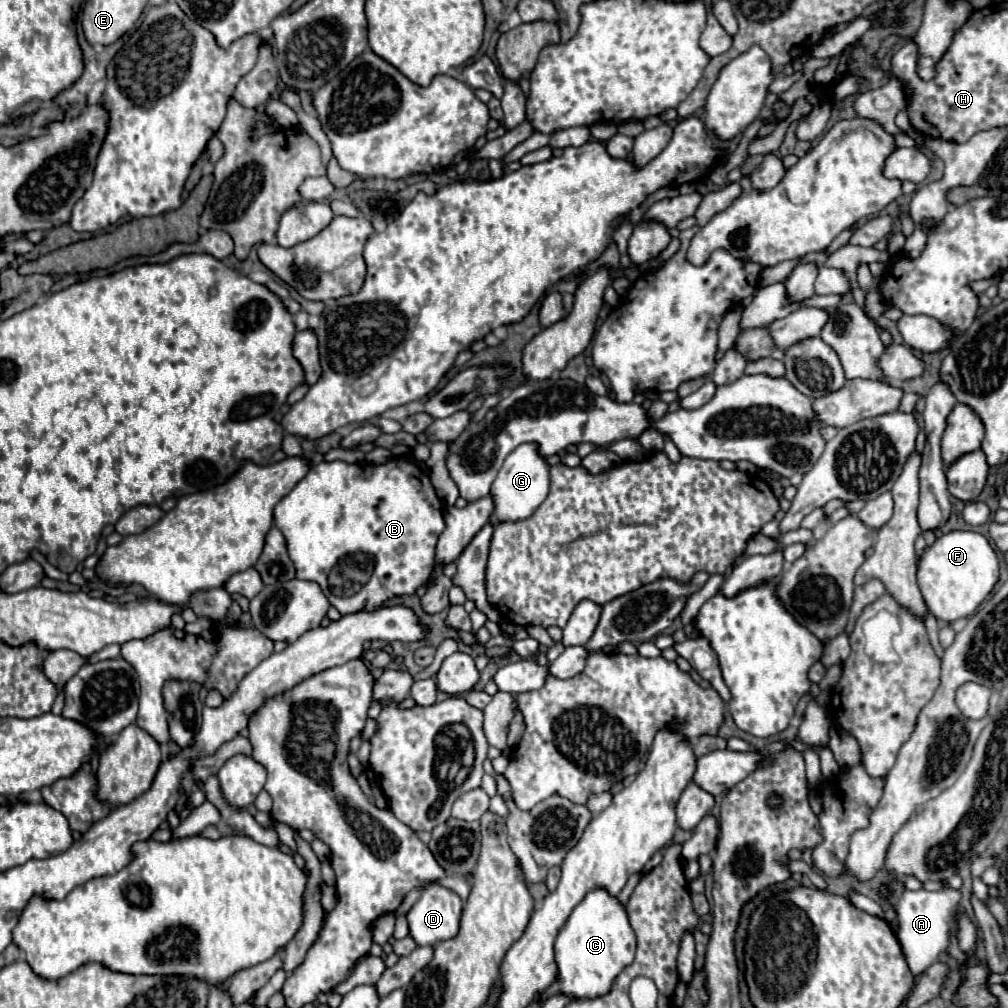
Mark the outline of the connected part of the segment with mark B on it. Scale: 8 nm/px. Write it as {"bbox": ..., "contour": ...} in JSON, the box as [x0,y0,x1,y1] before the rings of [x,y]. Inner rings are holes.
{"bbox":[275,459,445,615],"contour":[[[389,459],[381,465],[321,461],[285,495],[275,507],[275,527],[285,535],[289,557],[293,559],[297,579],[319,583],[329,603],[341,615],[373,611],[395,597],[415,595],[415,591],[433,573],[435,545],[445,529],[443,503],[433,491],[429,475],[411,459]]]}

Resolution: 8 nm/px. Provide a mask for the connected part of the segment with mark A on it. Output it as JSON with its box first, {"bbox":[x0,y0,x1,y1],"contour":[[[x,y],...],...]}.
{"bbox":[895,889,961,977],"contour":[[[919,889],[919,891],[903,891],[901,899],[897,901],[895,905],[895,913],[899,921],[897,939],[901,943],[909,969],[915,977],[921,975],[941,955],[947,953],[949,937],[951,937],[951,923],[953,923],[960,896],[961,892],[954,889],[945,889],[945,891]]]}

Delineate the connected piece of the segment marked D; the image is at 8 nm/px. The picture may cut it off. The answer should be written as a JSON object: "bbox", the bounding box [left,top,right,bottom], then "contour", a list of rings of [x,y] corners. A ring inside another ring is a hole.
{"bbox":[407,883,463,945],"contour":[[[429,883],[407,913],[409,935],[417,945],[435,945],[435,941],[453,939],[459,931],[461,911],[463,901],[455,891]]]}

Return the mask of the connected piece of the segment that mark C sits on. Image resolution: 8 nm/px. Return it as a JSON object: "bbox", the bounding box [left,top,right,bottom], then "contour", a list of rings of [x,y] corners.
{"bbox":[545,889,635,999],"contour":[[[603,889],[591,891],[571,913],[555,941],[557,979],[545,995],[565,995],[569,999],[597,999],[607,995],[617,975],[635,957],[635,933],[625,907]]]}

